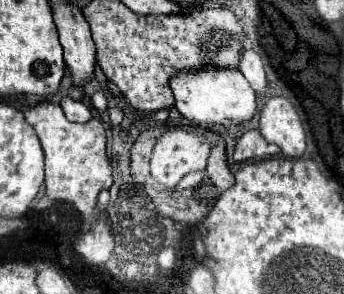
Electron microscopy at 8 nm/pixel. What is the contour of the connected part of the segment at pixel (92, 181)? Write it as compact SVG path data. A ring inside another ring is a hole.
M40 100L36 106L22 110L24 120L34 128L46 156L46 194L54 200L70 202L82 218L96 218L96 198L100 190L112 186L112 166L106 156L106 130L98 118L86 124L74 124L64 118L58 104Z

